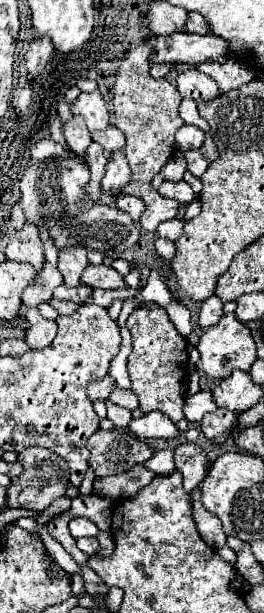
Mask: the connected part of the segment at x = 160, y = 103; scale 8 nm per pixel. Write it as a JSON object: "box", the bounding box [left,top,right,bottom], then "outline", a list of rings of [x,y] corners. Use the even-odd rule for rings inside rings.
{"box":[114,43,183,231],"outline":[[[145,43],[137,45],[135,51],[121,64],[114,84],[114,122],[117,129],[121,129],[127,135],[127,157],[129,167],[133,173],[133,183],[129,183],[127,195],[135,195],[145,201],[145,219],[141,219],[141,227],[145,231],[157,231],[159,223],[175,219],[179,211],[179,203],[173,199],[167,199],[159,195],[157,190],[151,187],[151,179],[159,173],[159,169],[171,159],[175,153],[175,131],[183,125],[183,119],[179,117],[179,105],[181,95],[173,83],[165,77],[167,73],[175,71],[175,63],[155,63],[151,67],[151,55],[153,49]],[[151,69],[151,73],[149,73]],[[153,77],[157,79],[153,79]]]}

